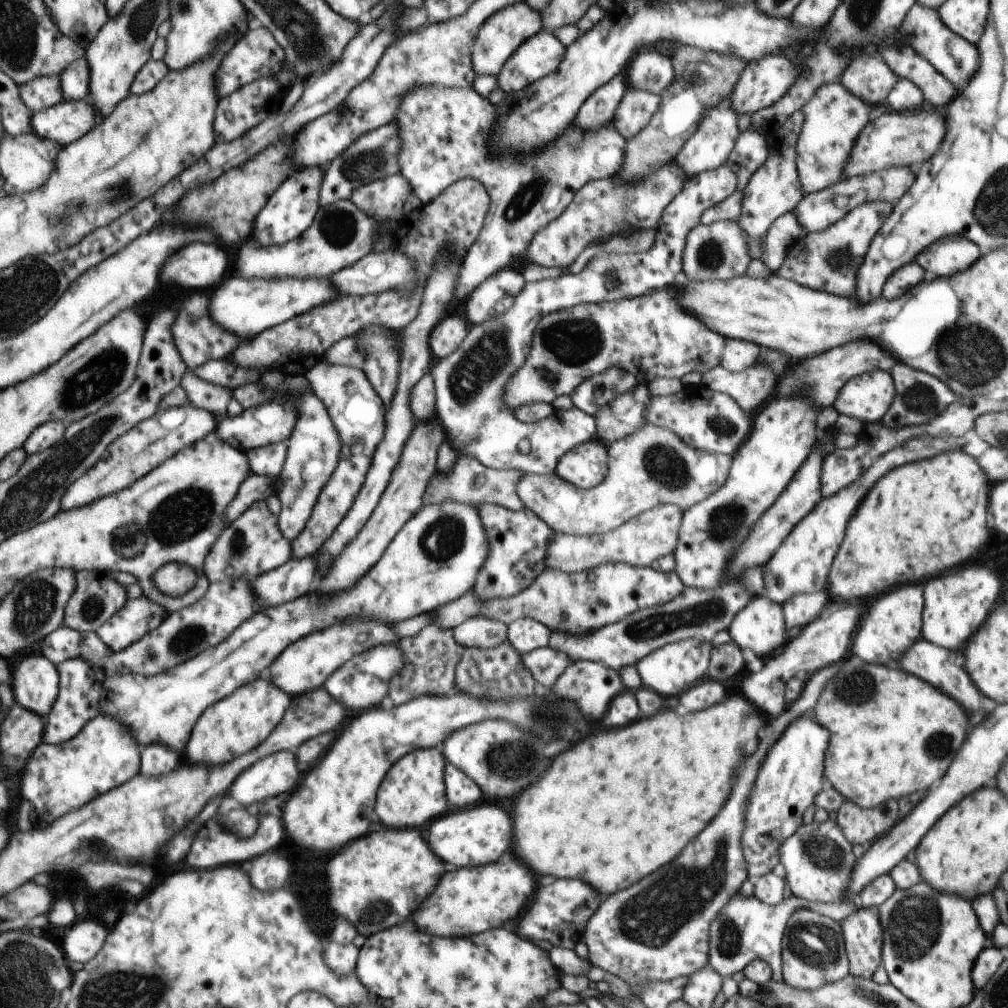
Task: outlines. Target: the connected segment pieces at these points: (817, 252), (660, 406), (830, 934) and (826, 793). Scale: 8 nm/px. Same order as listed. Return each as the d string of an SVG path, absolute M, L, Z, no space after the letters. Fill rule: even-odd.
M881 200L866 202L862 206L857 206L840 221L836 221L820 232L809 233L804 240L796 242L788 250L786 260L780 266L778 274L813 291L826 290L830 294L854 298L858 268L864 262L870 243L882 228L886 218L890 216L890 212L892 212L892 204ZM838 254L848 256L846 262L842 262L842 266L834 266L833 263L830 263L830 258L838 258Z
M705 384L685 386L672 396L654 395L646 408L647 424L672 430L688 446L714 454L733 455L752 430L752 419L730 395L713 391Z
M806 908L797 910L785 926L781 960L784 982L798 990L816 990L820 986L846 978L850 962L846 954L841 922Z
M809 716L796 718L784 734L778 738L778 742L770 747L770 752L766 754L754 782L754 790L750 790L748 798L748 808L746 808L746 822L742 830L742 854L746 858L748 879L752 884L756 884L758 878L765 874L770 874L780 863L778 848L783 840L790 838L798 827L803 824L802 816L810 804L814 804L816 809L823 808L828 813L837 812L838 808L844 804L844 797L831 786L827 785L824 776L824 757L830 742L830 732L814 722Z

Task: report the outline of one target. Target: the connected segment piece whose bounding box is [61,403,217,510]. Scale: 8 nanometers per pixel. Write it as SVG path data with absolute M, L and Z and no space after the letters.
M190 403L188 406L172 407L166 410L159 408L153 417L147 418L130 429L128 433L118 437L97 465L88 473L82 474L66 490L61 500L63 509L80 508L128 488L138 478L146 476L148 472L158 468L171 456L184 450L186 446L206 438L206 434L212 433L216 426L217 419L211 411L202 410L201 407L192 406Z

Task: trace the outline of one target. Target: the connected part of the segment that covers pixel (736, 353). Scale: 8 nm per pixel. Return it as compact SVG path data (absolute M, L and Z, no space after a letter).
M726 340L724 354L722 354L722 365L728 374L742 374L746 368L754 365L760 356L760 348L752 342L744 340Z

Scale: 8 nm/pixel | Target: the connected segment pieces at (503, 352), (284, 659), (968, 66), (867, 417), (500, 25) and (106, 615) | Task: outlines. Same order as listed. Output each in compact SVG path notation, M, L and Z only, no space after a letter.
M725 164L714 170L707 170L685 181L684 188L674 197L674 200L662 211L663 222L656 228L654 246L643 253L632 254L598 254L583 267L578 274L563 271L558 278L544 279L540 282L526 283L522 292L516 296L514 304L506 314L494 316L484 324L473 325L463 343L446 358L441 358L429 369L435 386L436 419L444 432L451 448L458 455L476 458L486 468L506 470L522 470L524 473L552 474L556 470L558 461L574 446L597 439L596 420L594 416L586 414L574 407L570 410L555 410L544 420L523 423L508 410L506 402L502 400L504 386L514 376L516 370L522 366L530 352L530 344L534 330L547 314L561 309L568 309L574 305L617 301L620 299L638 298L652 290L666 288L674 284L674 278L682 273L683 252L688 233L701 224L701 216L711 206L722 202L736 190L736 175Z
M354 618L354 620L334 624L334 626L326 627L326 630L313 632L294 641L274 659L274 662L271 662L266 676L274 686L286 692L288 696L306 694L322 687L332 672L338 670L338 667L342 666L346 660L350 660L354 654L362 654L370 650L372 646L390 644L398 640L390 624Z
M914 3L899 28L899 37L941 72L956 90L962 90L978 70L978 48L954 34L942 21L937 9Z
M873 370L846 382L833 407L844 419L858 418L865 423L875 423L890 408L894 396L894 381L890 373Z
M526 1L507 6L496 14L486 19L486 22L480 26L471 52L472 68L475 74L494 75L500 74L506 60L518 50L518 47L528 38L542 30L541 13L532 10Z
M83 570L78 571L76 575L77 590L65 606L64 625L77 631L97 632L126 604L129 592L126 587L115 581L113 574L108 572Z

